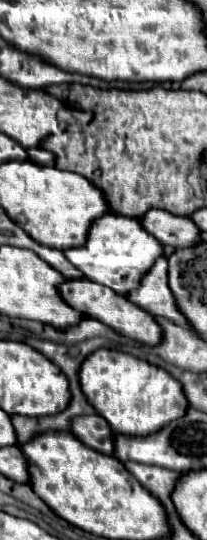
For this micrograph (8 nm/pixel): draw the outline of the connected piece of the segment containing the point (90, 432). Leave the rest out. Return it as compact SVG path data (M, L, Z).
M78 415L70 423L70 433L78 435L78 439L84 445L88 445L100 453L112 455L112 451L114 451L112 429L106 423L106 419L102 419L100 415Z

